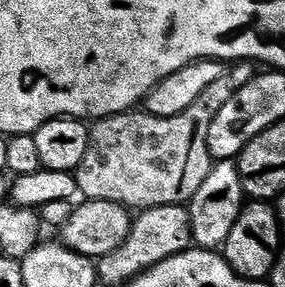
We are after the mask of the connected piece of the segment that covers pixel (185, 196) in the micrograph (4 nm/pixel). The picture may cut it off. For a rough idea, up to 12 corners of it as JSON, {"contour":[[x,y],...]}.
{"contour":[[255,65],[223,71],[184,114],[93,121],[78,191],[145,210],[189,205],[211,122]]}

